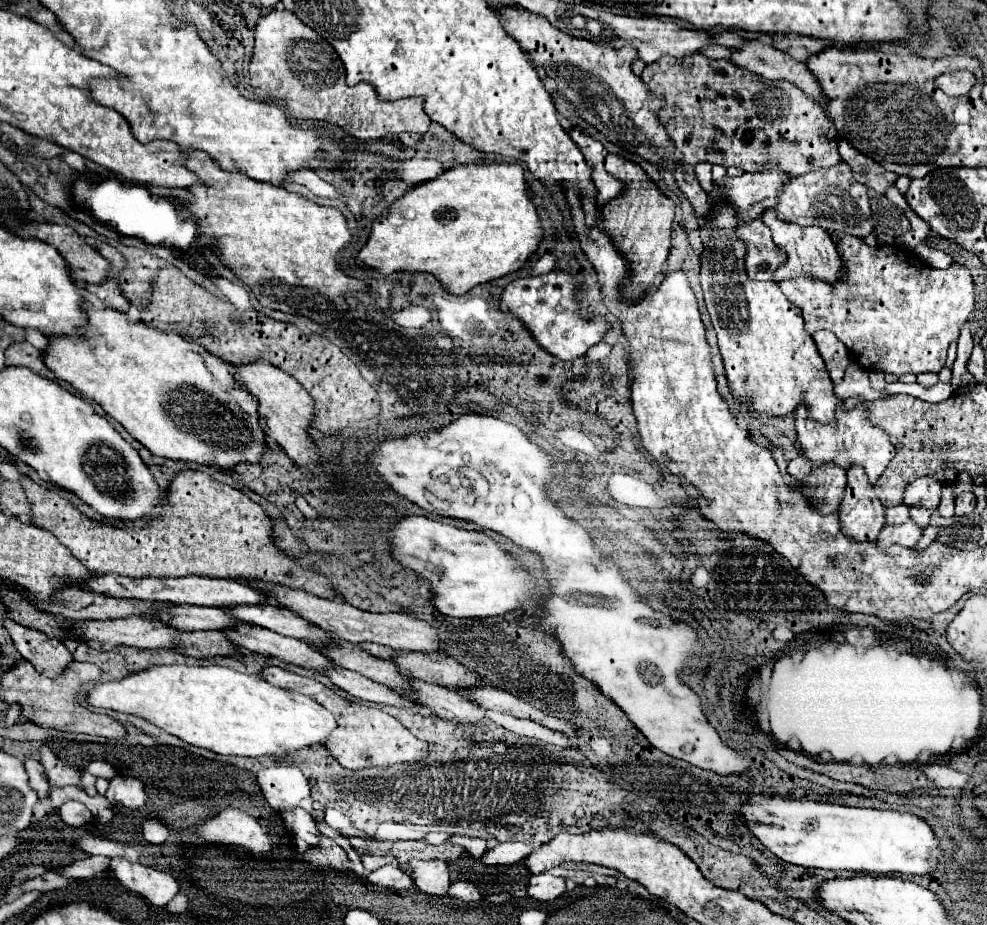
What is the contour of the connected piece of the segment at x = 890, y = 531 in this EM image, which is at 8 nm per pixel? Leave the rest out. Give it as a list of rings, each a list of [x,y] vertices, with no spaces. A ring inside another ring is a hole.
[[[908,520],[906,524],[900,524],[900,526],[884,526],[882,532],[878,534],[878,546],[880,548],[886,548],[890,544],[900,544],[904,548],[914,548],[918,544],[922,536],[922,530],[912,522]]]

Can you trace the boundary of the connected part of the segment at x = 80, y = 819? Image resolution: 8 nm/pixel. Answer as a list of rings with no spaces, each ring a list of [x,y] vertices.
[[[74,800],[60,806],[60,816],[68,826],[74,826],[74,828],[84,826],[84,824],[88,824],[92,820],[90,810],[82,802],[74,802]]]

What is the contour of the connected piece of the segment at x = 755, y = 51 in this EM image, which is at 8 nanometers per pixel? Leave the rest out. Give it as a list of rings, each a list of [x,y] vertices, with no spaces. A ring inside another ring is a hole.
[[[750,40],[744,46],[734,48],[728,60],[744,70],[760,74],[766,80],[788,80],[796,84],[802,92],[806,92],[810,98],[826,102],[820,86],[816,84],[816,78],[810,74],[806,64],[792,60],[786,52],[774,50],[768,44]]]

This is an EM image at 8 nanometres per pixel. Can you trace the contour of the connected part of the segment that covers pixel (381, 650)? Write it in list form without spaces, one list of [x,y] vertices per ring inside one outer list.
[[[362,642],[360,644],[366,652],[370,652],[376,658],[386,658],[386,660],[394,660],[394,650],[388,646],[380,646],[380,644],[372,644],[372,642]]]

